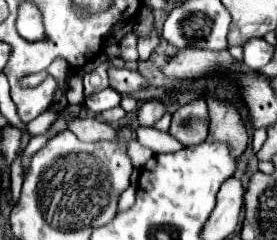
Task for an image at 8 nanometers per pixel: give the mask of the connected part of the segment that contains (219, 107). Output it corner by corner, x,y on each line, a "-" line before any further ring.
214,98
208,100
210,108
210,134
206,142
224,142
230,148
232,158
240,158
248,144
246,126
240,120
240,112
228,104

